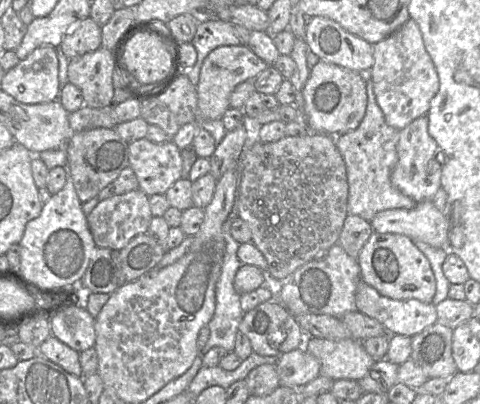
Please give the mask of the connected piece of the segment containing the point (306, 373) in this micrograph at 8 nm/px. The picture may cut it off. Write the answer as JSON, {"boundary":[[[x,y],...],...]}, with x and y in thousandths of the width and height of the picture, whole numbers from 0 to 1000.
{"boundary":[[[631,859],[585,876],[575,896],[585,955],[625,960],[669,923],[669,899]]]}

